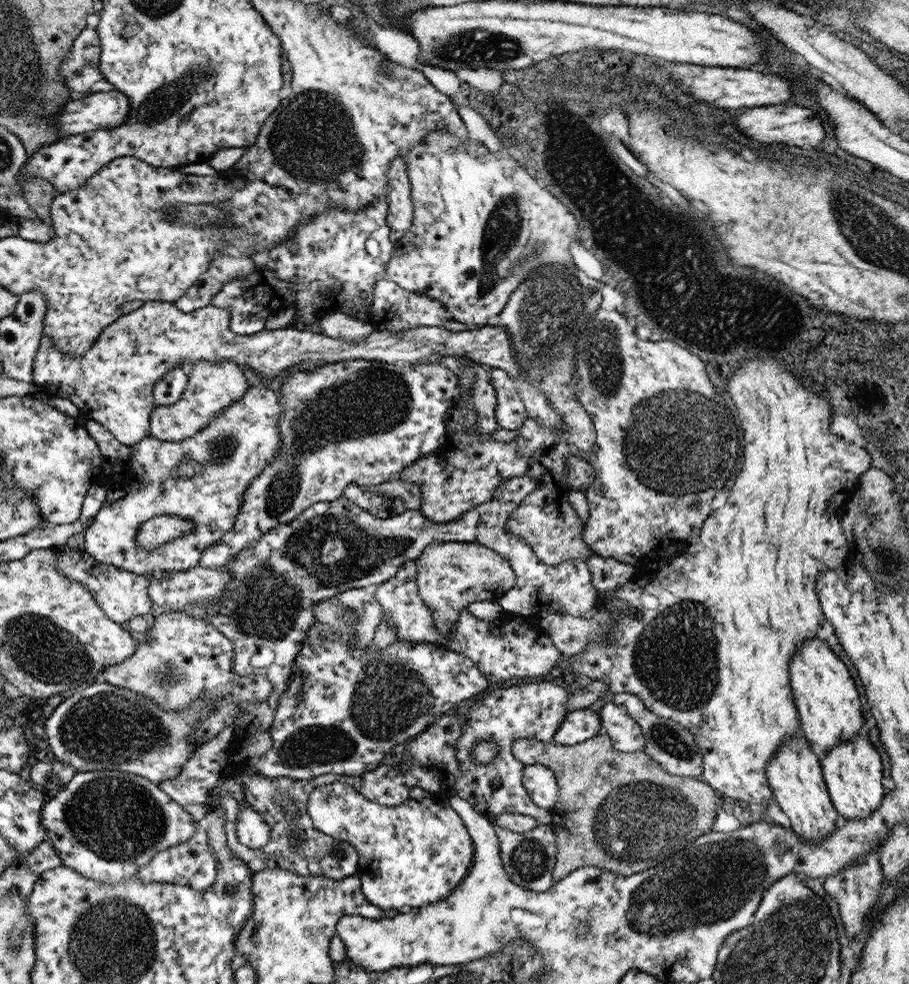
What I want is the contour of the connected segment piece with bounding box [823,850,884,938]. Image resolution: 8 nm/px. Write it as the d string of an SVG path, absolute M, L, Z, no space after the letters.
M878 850L870 851L859 862L855 862L852 866L847 866L844 870L824 878L824 890L838 904L839 922L844 926L844 932L849 938L855 938L864 930L867 924L866 919L869 918L868 912L880 896L884 878L882 878L883 870L878 855Z

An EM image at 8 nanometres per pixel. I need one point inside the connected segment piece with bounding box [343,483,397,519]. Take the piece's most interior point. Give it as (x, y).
(379, 506)

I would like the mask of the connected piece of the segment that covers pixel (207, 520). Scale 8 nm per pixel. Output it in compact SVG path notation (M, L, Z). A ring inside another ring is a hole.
M263 378L252 379L248 390L240 400L225 408L210 424L204 426L200 433L194 434L191 438L181 442L163 442L147 437L134 444L131 447L131 465L138 473L129 483L128 494L114 502L106 502L93 516L93 522L84 531L84 550L98 562L139 575L152 571L186 571L194 568L199 564L202 551L216 544L224 534L233 529L244 491L281 450L279 416L281 416L281 404L278 402L278 395L276 396L276 386ZM184 457L190 457L203 466L190 478L173 474ZM164 515L193 520L195 528L186 536L179 536L157 548L144 549L137 546L135 536L139 526L149 518Z

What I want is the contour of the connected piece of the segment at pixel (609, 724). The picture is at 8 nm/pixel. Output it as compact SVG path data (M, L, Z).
M604 702L597 713L612 748L624 753L644 750L642 729L620 702Z

